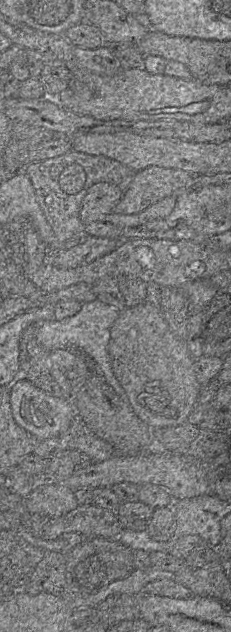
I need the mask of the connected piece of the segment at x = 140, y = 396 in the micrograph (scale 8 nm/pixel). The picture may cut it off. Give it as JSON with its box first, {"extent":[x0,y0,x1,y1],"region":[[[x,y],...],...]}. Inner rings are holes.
{"extent":[108,301,200,430],"region":[[[145,301],[121,311],[110,330],[108,352],[113,373],[125,391],[127,402],[137,417],[151,430],[187,423],[188,416],[198,403],[200,384],[194,373],[195,359],[186,341],[170,329],[159,307]]]}

